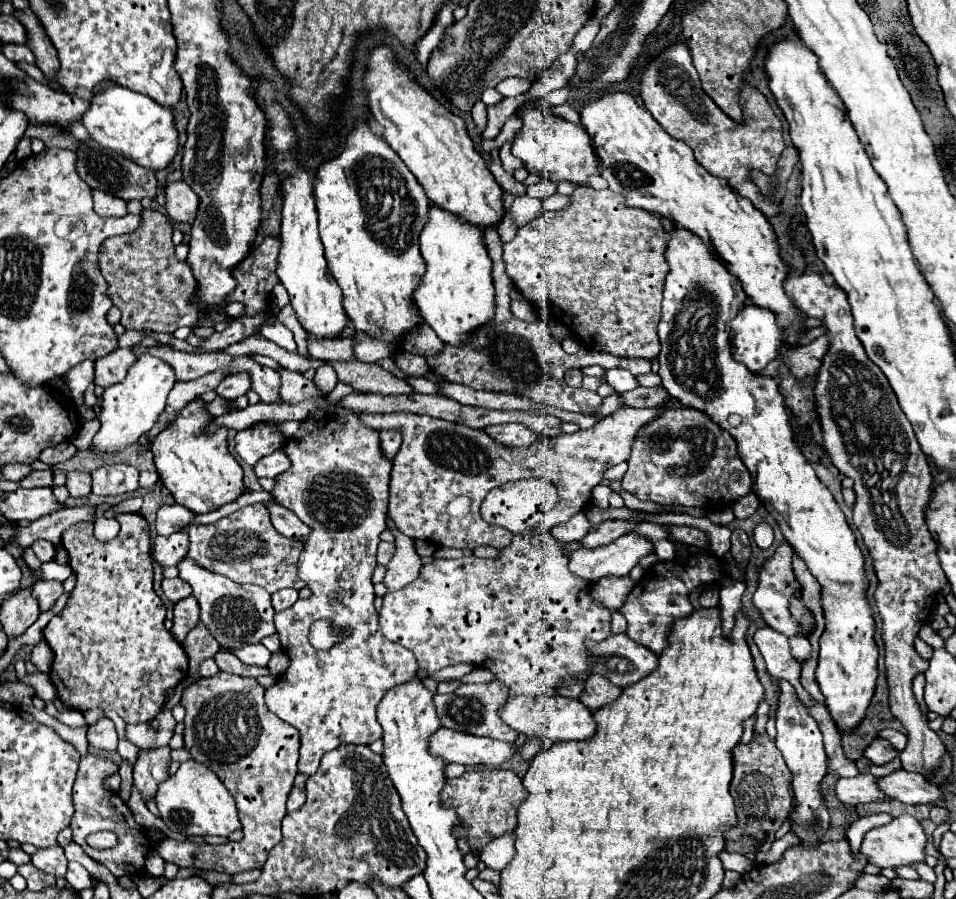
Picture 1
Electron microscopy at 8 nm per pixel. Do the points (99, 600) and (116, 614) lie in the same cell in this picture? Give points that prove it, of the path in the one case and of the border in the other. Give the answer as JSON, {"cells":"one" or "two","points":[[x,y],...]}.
{"cells":"one","points":[[113,611]]}

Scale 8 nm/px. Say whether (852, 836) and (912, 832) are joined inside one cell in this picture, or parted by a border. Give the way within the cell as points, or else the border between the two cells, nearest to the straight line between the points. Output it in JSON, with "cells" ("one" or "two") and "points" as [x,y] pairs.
{"cells":"two","points":[[860,851],[864,835],[869,830],[871,830],[871,828],[876,828],[877,826],[882,826],[883,824],[892,822],[893,818]]}

